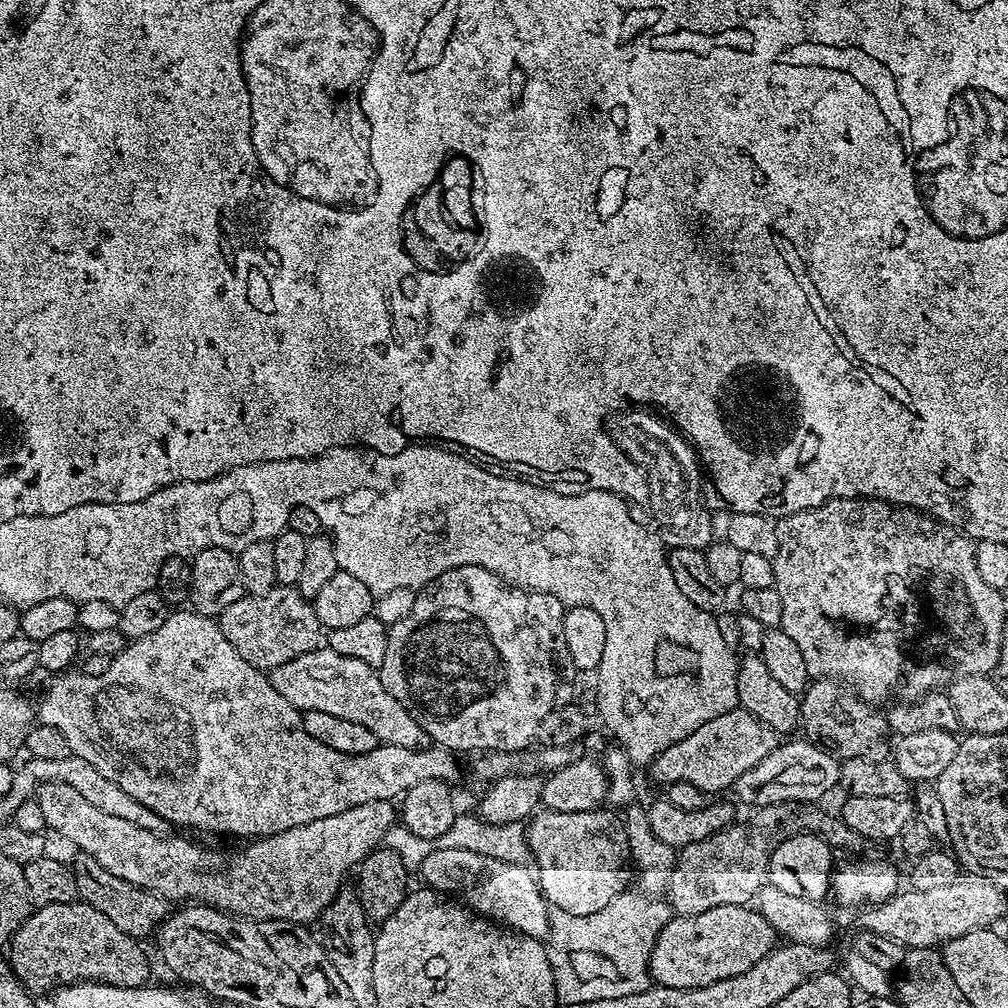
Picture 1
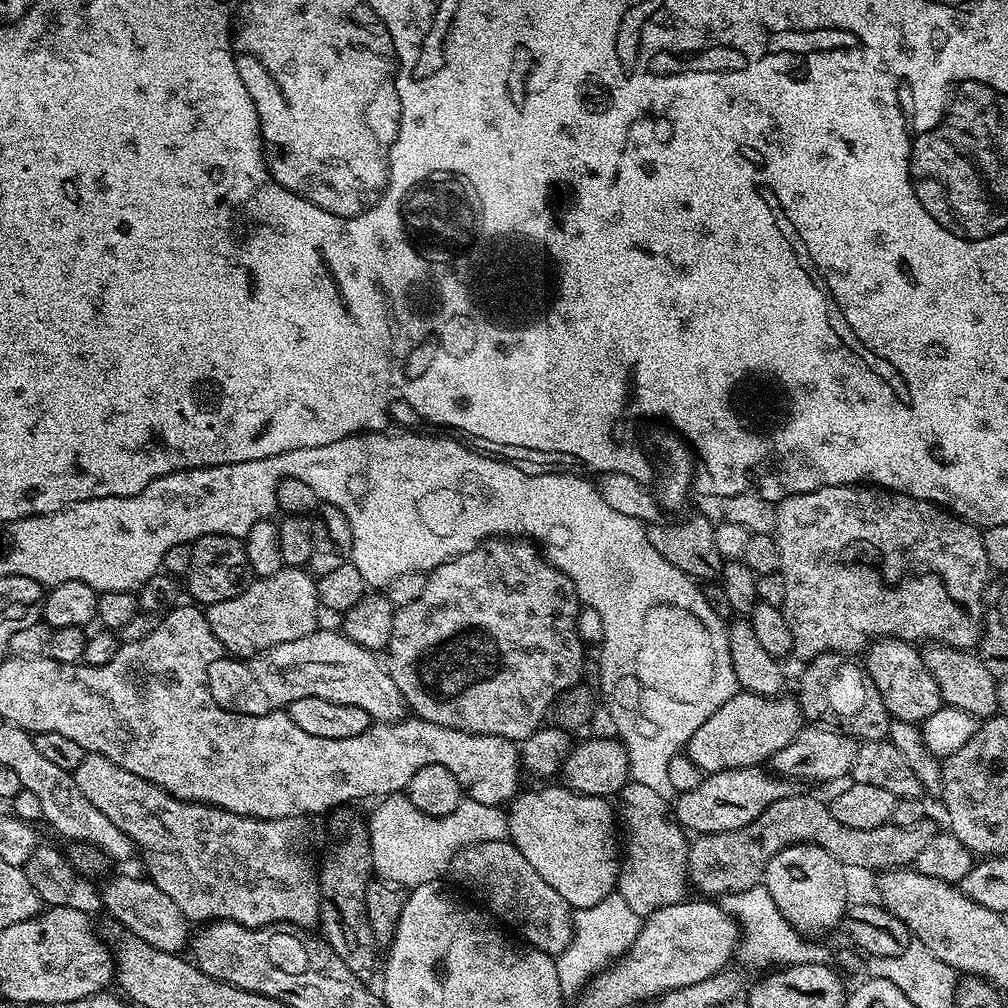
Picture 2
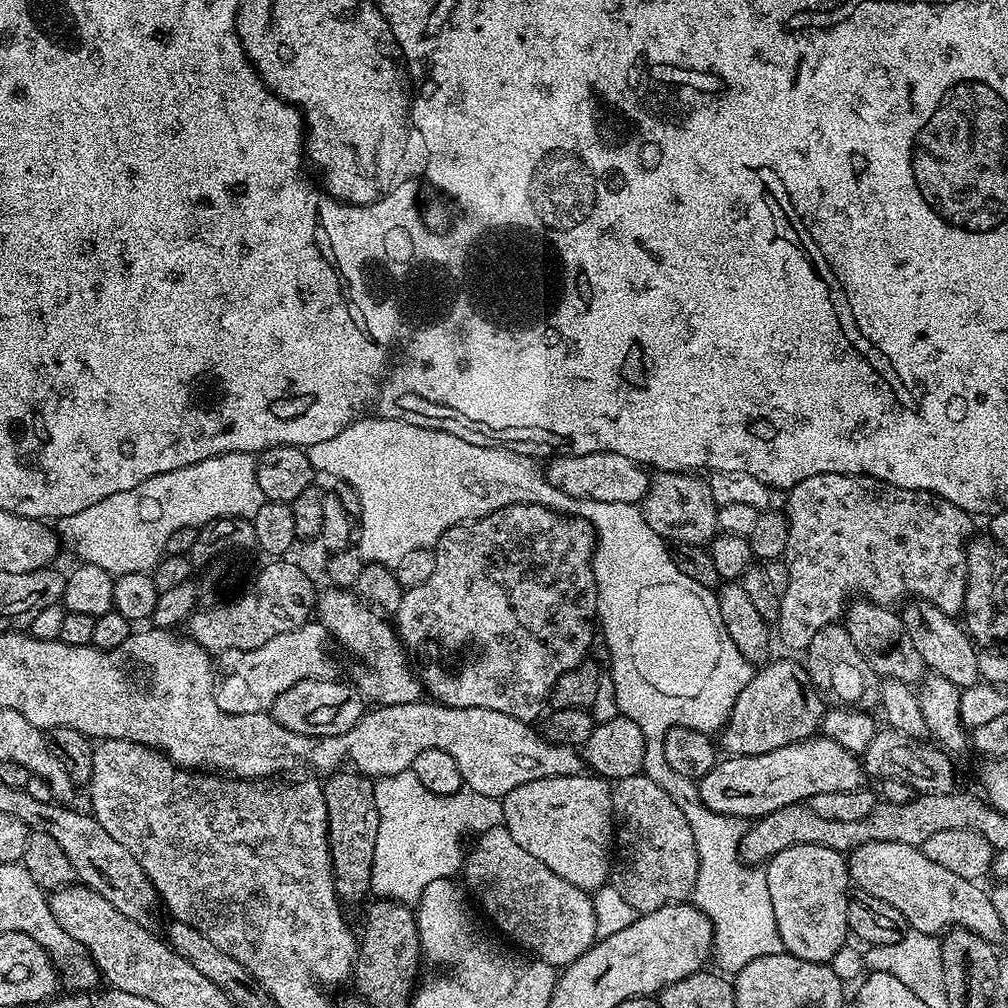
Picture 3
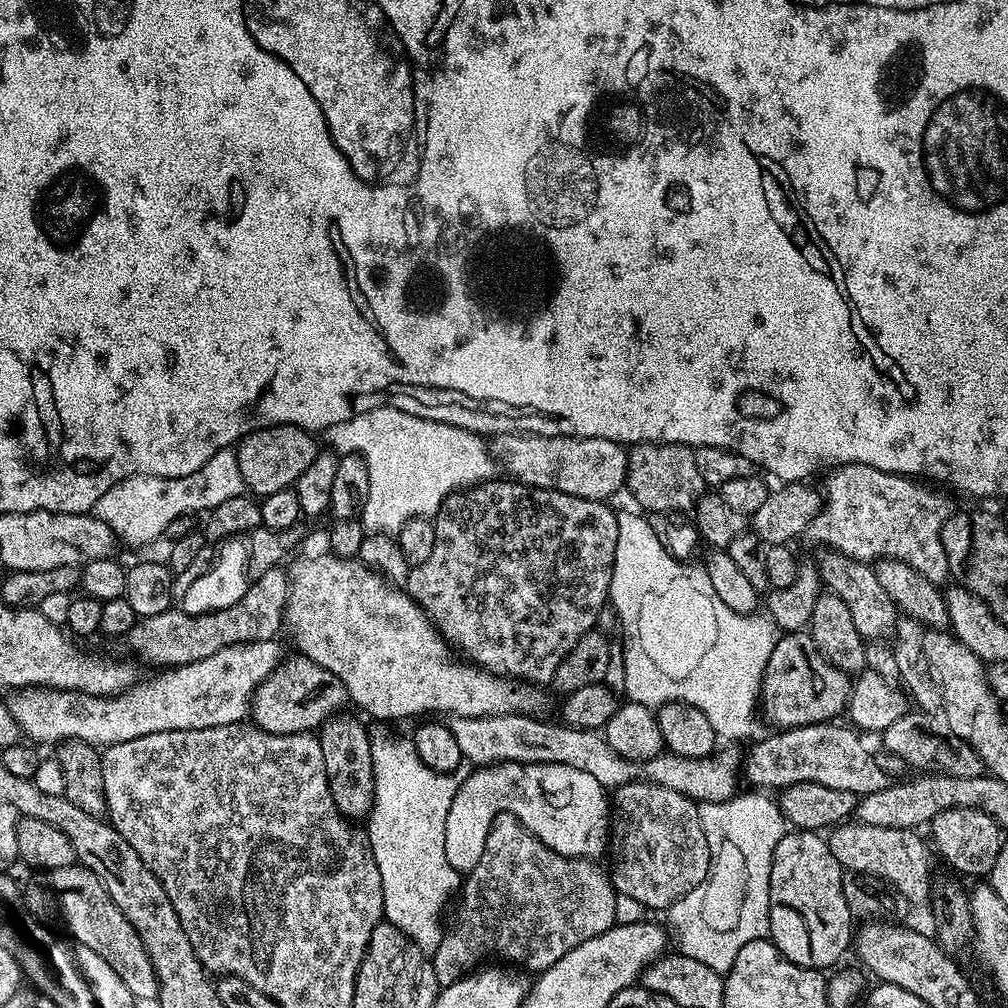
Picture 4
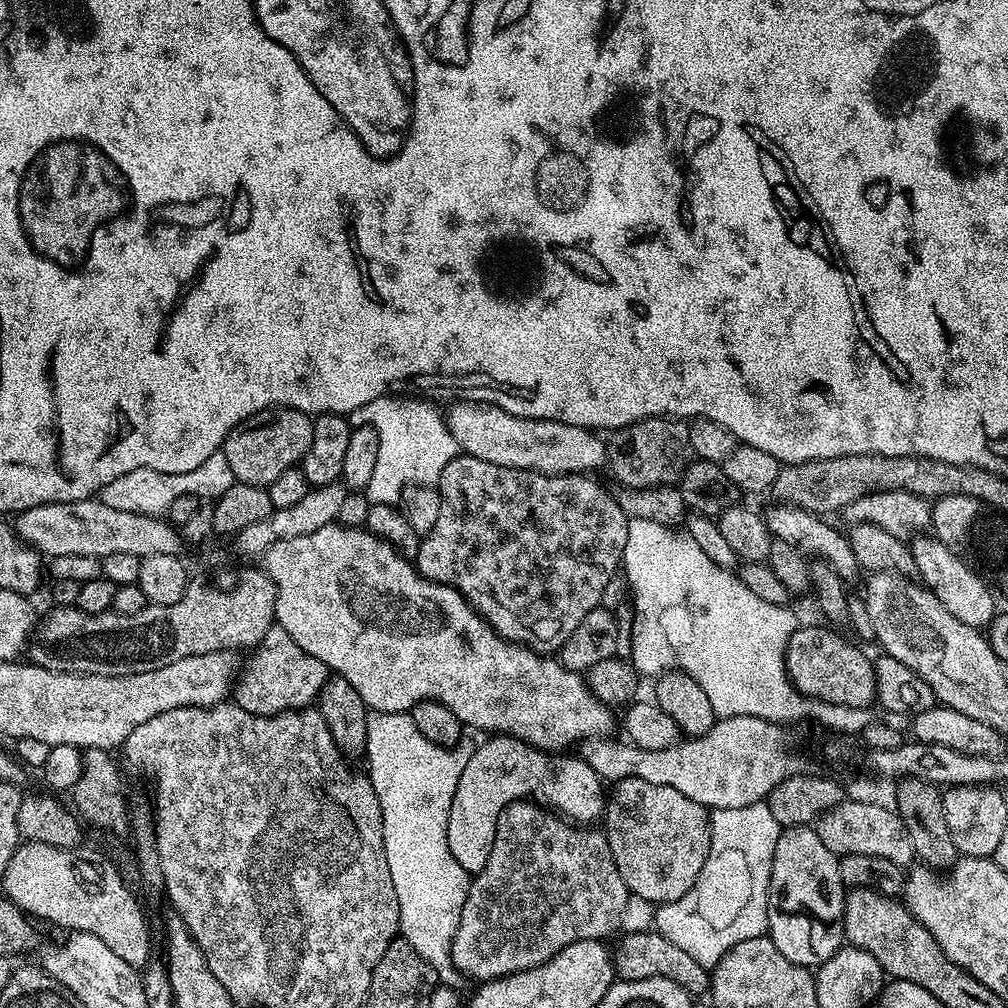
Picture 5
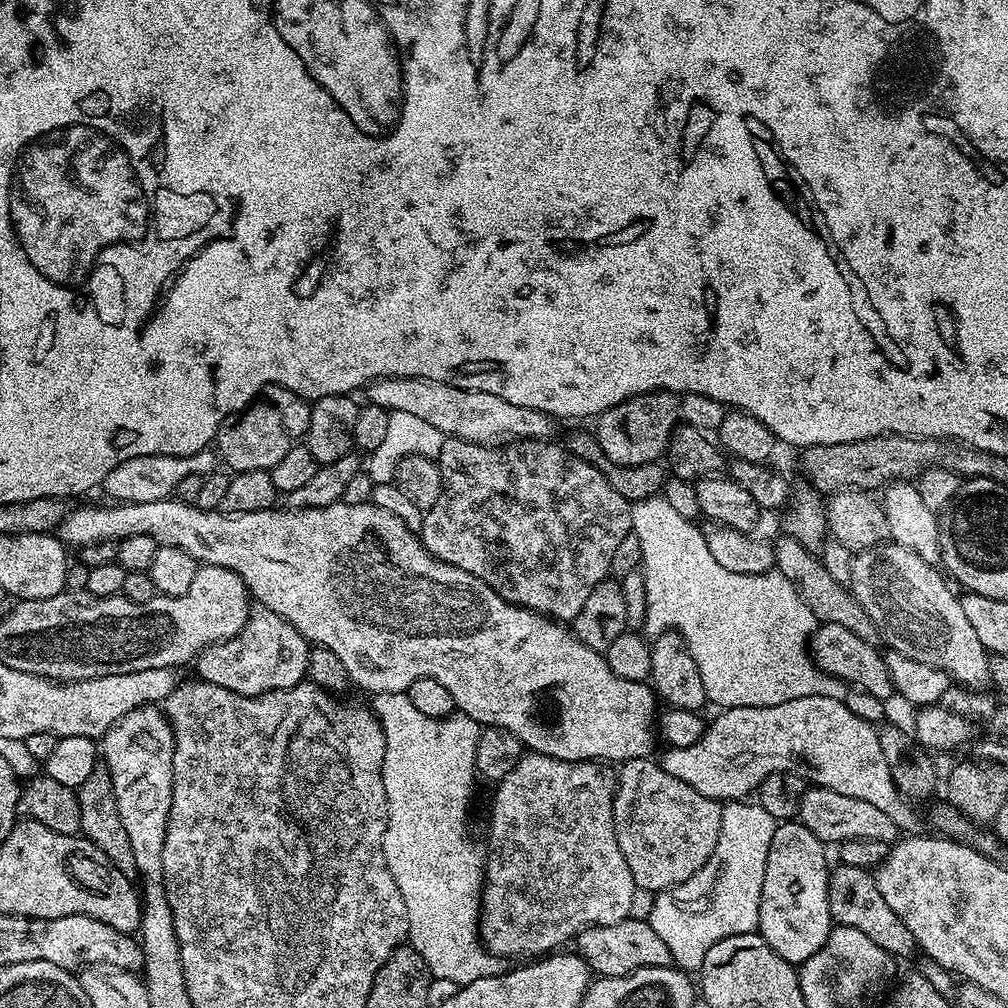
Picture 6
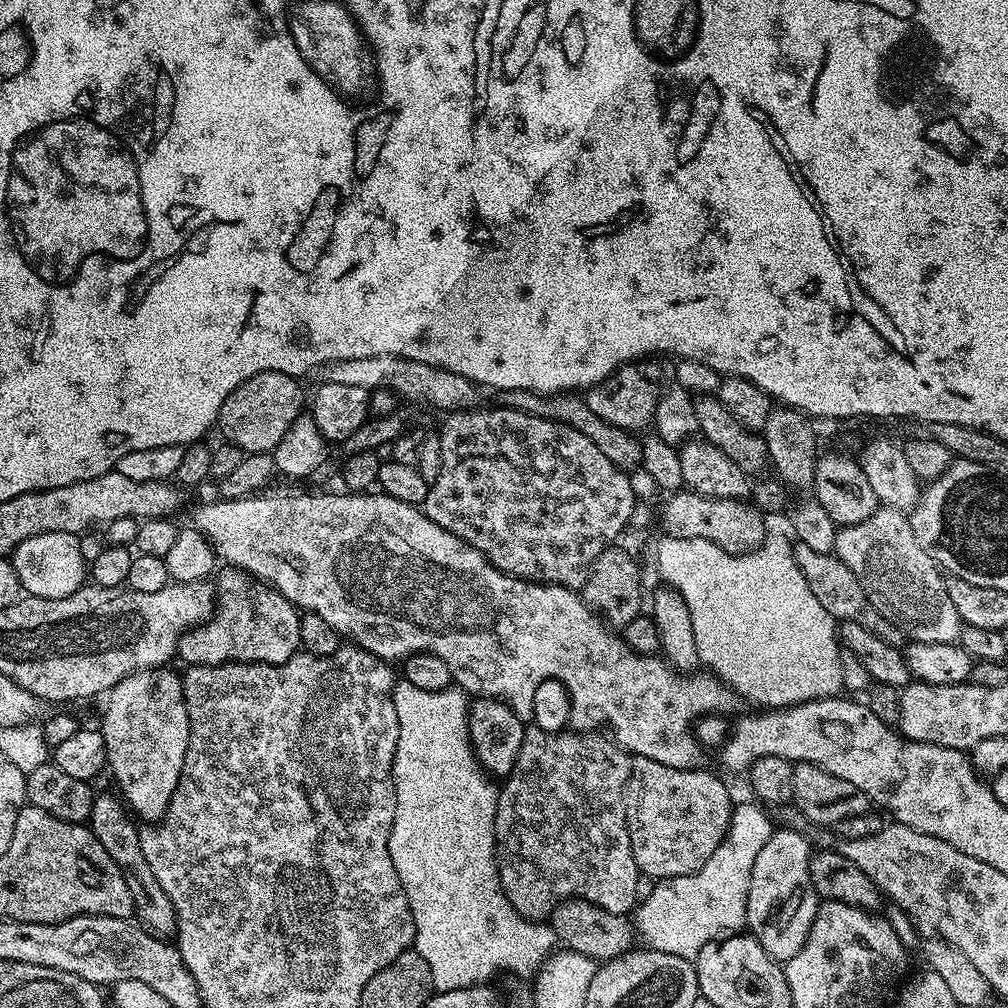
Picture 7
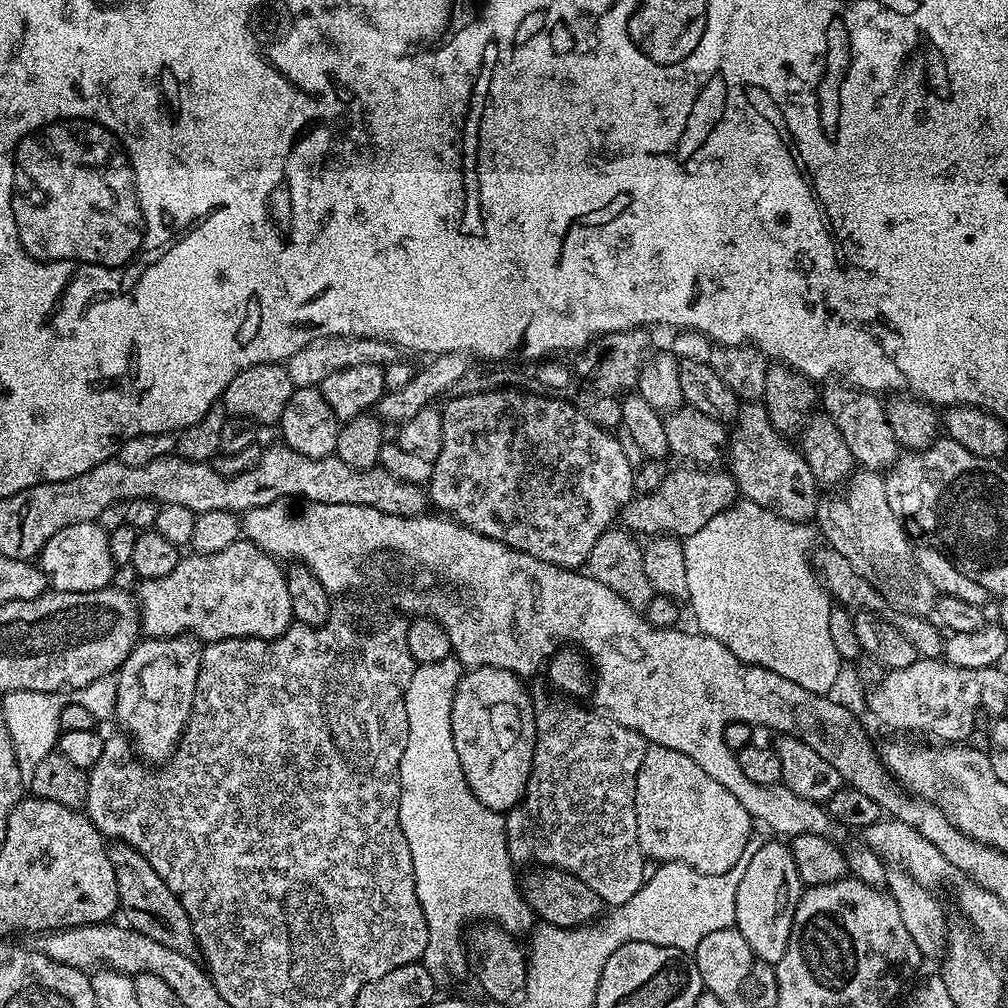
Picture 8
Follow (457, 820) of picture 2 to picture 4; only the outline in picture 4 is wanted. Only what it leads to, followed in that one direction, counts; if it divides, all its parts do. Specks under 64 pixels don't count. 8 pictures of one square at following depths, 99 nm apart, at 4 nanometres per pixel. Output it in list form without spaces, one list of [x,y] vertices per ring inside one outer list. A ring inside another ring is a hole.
[[[373,735],[372,761],[374,762],[374,802],[372,803],[370,819],[367,821],[367,824],[369,824],[368,828],[366,827],[366,835],[368,838],[368,845],[372,849],[372,857],[378,866],[378,874],[382,874],[384,920],[389,924],[398,926],[398,930],[402,930],[402,934],[406,934],[410,937],[422,951],[431,954],[438,950],[438,946],[442,942],[442,938],[446,931],[446,924],[444,925],[443,922],[440,921],[444,916],[443,908],[447,906],[448,899],[450,899],[452,895],[454,895],[453,897],[457,895],[458,889],[462,884],[461,873],[456,872],[454,866],[450,866],[450,862],[446,862],[446,846],[444,845],[446,814],[450,811],[450,802],[454,802],[454,794],[458,794],[461,777],[451,772],[438,772],[436,769],[430,767],[427,762],[416,753],[411,739],[408,738],[404,738],[404,740],[391,740],[388,736]]]

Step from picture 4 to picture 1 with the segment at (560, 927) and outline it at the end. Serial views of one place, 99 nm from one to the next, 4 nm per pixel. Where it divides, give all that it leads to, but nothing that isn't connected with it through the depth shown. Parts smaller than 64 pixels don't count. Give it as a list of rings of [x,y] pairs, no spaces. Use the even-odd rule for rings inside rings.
[[[436,846],[420,863],[418,875],[424,879],[421,881],[427,887],[435,888],[437,892],[463,902],[472,911],[488,917],[491,921],[499,922],[514,932],[544,938],[550,932],[550,905],[544,898],[539,879],[526,869],[524,864],[490,858],[486,854],[474,854],[474,850]]]

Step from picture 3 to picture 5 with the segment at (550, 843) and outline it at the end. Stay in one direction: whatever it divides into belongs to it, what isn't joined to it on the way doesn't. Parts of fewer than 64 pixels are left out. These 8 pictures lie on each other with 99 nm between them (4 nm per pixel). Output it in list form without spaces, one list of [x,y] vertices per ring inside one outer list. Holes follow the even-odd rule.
[[[492,734],[487,739],[485,744],[475,745],[450,802],[446,842],[462,870],[475,874],[484,869],[490,846],[494,846],[494,830],[500,812],[515,800],[529,799],[580,826],[591,825],[603,817],[605,785],[600,775],[579,755],[537,750],[533,744],[507,734]]]

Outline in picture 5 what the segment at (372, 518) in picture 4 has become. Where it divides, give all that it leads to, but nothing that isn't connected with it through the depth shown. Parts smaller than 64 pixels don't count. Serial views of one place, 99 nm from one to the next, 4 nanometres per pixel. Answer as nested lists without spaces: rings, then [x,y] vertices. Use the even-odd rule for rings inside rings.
[[[404,394],[374,398],[350,413],[353,428],[370,425],[378,430],[378,462],[370,477],[366,495],[372,504],[396,504],[409,486],[432,486],[437,483],[450,462],[458,454],[456,439],[448,429],[445,417],[424,400],[407,400]]]

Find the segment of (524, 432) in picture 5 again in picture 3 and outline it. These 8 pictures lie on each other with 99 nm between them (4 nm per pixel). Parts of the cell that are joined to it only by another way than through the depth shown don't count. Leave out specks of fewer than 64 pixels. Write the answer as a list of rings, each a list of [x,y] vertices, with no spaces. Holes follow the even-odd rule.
[[[610,451],[574,456],[556,454],[549,460],[552,461],[546,464],[548,481],[558,490],[578,500],[638,504],[648,492],[651,480],[649,473],[640,470],[641,465],[626,454],[614,454]]]

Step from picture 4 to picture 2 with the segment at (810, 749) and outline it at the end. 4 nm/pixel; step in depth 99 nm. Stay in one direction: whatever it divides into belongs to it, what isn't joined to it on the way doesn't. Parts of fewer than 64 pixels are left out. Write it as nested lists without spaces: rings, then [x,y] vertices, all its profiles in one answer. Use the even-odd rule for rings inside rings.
[[[763,767],[727,768],[721,772],[710,772],[698,790],[686,790],[679,793],[674,800],[674,819],[681,828],[692,834],[710,832],[733,832],[738,826],[746,826],[746,822],[754,822],[766,806],[774,806],[782,798],[793,795],[794,784],[777,776]]]

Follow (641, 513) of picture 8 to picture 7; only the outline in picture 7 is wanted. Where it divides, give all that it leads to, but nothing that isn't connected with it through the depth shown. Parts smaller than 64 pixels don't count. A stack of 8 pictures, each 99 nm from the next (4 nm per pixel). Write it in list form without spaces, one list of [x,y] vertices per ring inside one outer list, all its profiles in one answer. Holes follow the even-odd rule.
[[[697,492],[671,493],[664,504],[664,528],[674,540],[709,540],[733,554],[752,552],[766,539],[765,513],[743,500],[719,500]]]

